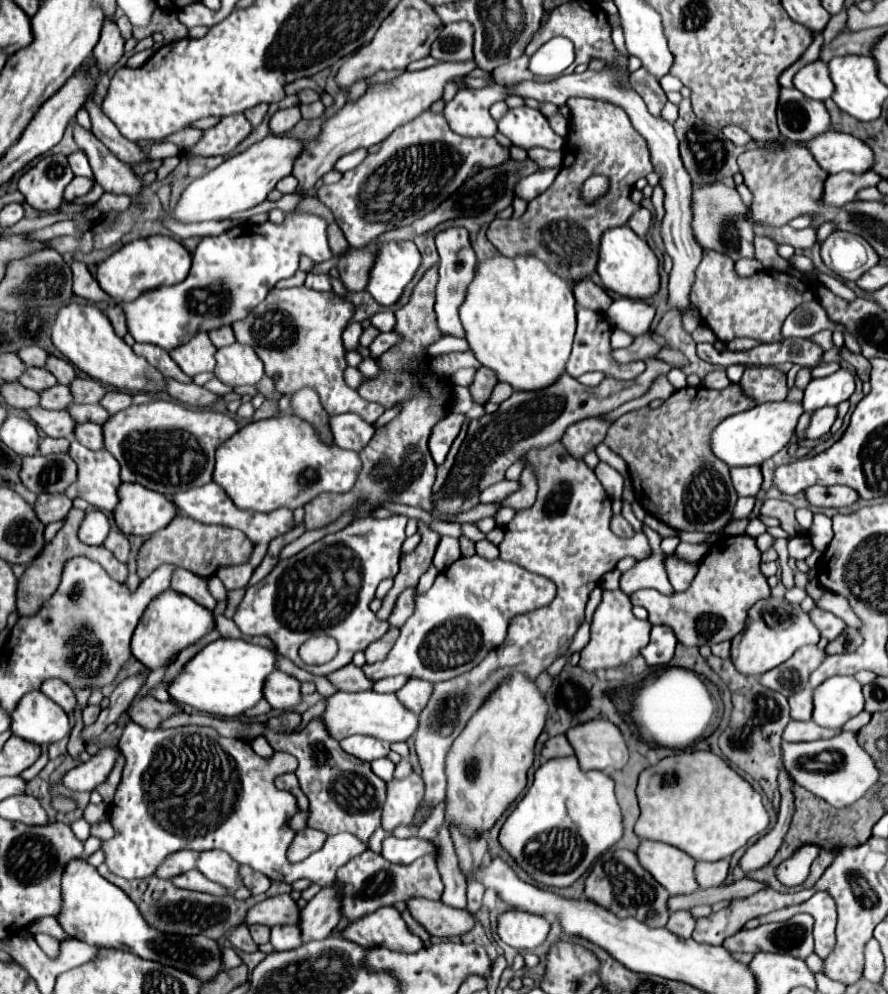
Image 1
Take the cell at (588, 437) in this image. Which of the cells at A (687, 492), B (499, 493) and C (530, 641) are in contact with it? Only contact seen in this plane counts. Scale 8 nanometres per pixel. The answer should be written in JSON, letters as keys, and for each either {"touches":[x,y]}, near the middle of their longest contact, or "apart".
{"A":{"touches":[606,431]},"B":"apart","C":{"touches":[569,452]}}

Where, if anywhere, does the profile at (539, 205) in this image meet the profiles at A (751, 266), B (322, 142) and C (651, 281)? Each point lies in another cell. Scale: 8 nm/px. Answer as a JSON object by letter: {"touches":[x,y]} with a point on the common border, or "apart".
{"A":"apart","B":"apart","C":{"touches":[600,242]}}

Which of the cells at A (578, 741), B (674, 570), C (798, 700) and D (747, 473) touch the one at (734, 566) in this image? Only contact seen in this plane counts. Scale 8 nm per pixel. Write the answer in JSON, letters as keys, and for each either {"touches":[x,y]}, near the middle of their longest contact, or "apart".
{"A":"apart","B":{"touches":[692,581]},"C":"apart","D":"apart"}

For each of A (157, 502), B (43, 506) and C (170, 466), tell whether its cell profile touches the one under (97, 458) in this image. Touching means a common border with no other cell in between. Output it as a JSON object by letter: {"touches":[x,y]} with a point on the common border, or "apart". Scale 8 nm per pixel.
{"A":{"touches":[118,496]},"B":{"touches":[66,496]},"C":{"touches":[116,460]}}

